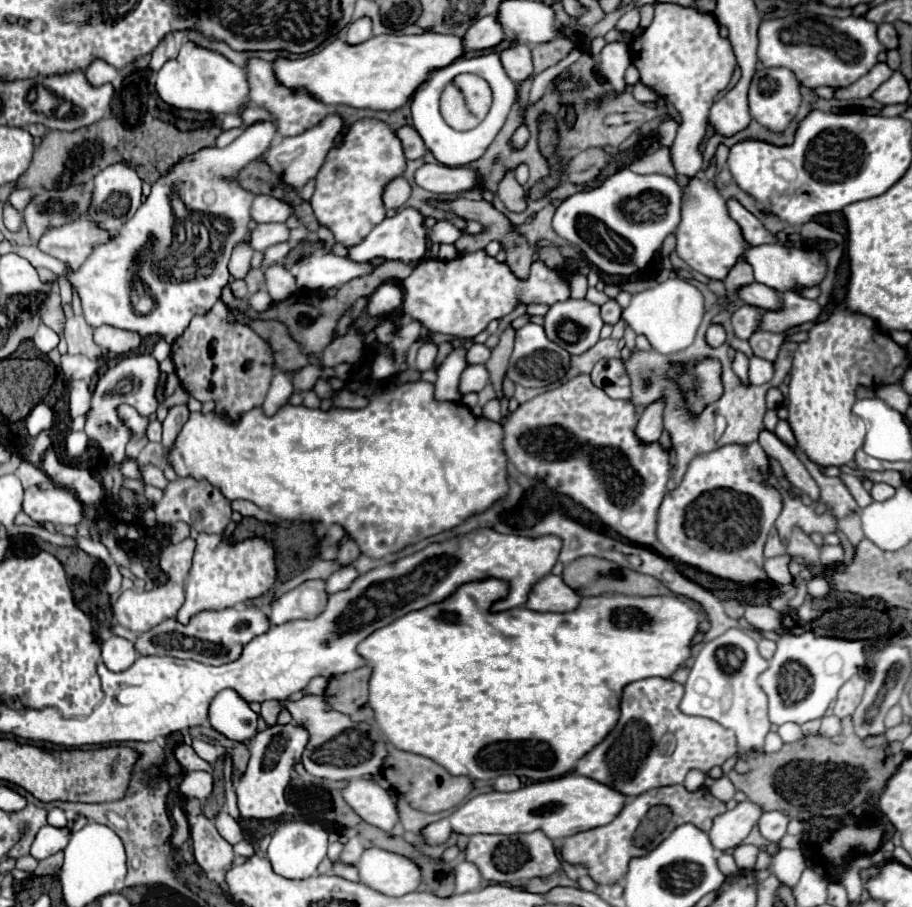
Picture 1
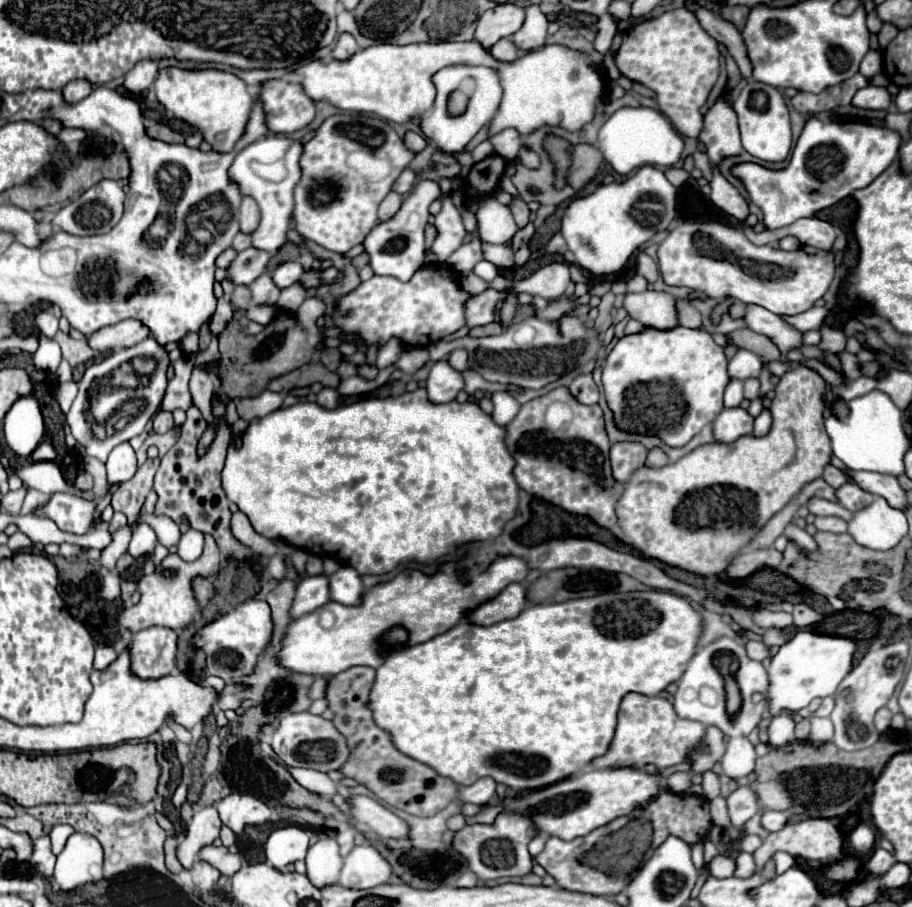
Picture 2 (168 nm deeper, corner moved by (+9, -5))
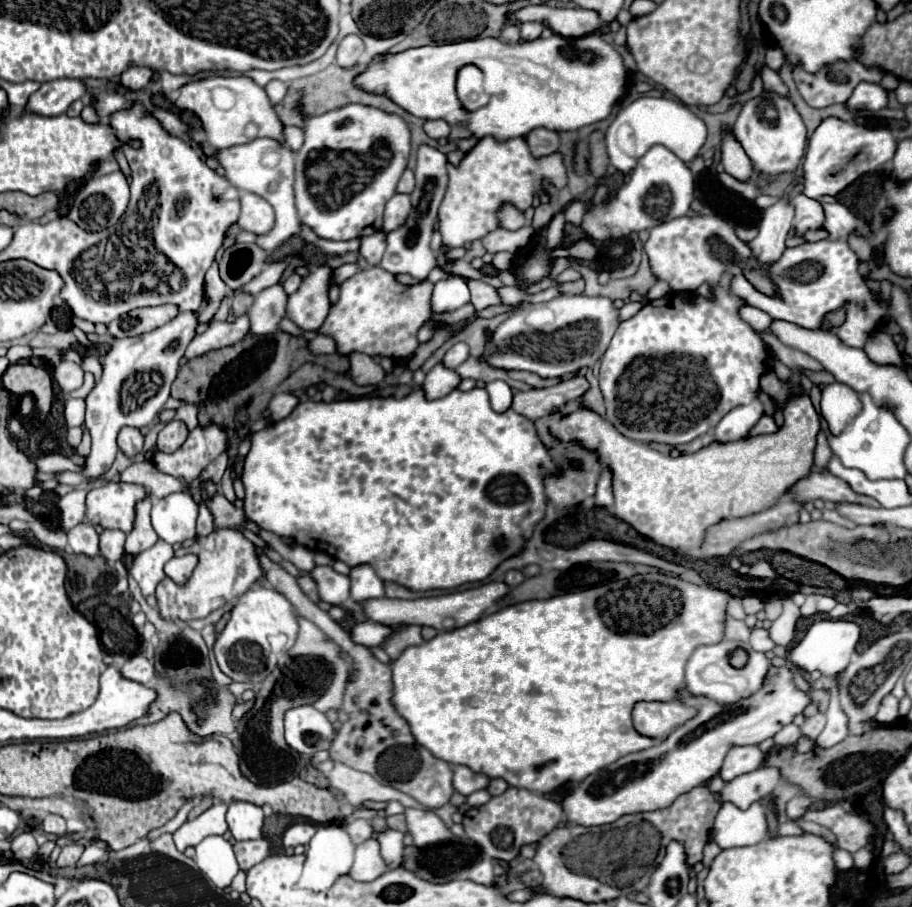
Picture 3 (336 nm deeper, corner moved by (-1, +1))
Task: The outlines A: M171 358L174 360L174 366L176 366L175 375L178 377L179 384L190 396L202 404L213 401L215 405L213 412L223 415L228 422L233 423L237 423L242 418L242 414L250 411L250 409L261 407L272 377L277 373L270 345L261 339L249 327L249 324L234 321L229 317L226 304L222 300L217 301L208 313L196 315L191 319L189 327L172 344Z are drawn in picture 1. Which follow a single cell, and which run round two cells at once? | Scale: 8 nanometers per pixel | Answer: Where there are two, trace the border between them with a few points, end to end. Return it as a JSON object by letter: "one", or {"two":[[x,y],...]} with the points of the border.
{"A":"one"}

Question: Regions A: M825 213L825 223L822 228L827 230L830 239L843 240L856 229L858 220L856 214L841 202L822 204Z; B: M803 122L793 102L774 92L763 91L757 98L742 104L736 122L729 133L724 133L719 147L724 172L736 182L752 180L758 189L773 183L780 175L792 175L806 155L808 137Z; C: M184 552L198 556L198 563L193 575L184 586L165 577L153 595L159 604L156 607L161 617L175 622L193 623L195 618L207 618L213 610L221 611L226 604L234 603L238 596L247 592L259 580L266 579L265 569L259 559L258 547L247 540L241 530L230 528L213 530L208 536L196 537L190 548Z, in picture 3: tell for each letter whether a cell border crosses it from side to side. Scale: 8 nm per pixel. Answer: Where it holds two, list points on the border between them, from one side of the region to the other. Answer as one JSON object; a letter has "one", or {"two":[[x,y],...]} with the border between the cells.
{"A":"one","B":{"two":[[731,130],[735,141],[750,161],[751,179]]},"C":"one"}

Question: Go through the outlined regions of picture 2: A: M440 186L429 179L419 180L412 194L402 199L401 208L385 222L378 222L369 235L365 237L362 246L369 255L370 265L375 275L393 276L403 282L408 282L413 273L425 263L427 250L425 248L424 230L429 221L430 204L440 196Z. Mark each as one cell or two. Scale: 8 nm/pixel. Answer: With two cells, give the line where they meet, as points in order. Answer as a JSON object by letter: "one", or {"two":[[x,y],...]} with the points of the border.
{"A":"one"}

